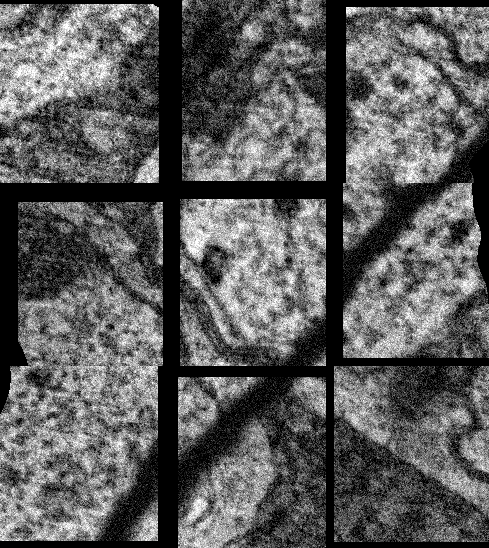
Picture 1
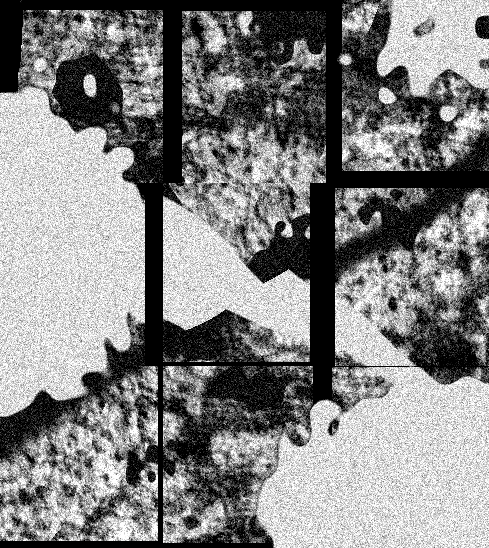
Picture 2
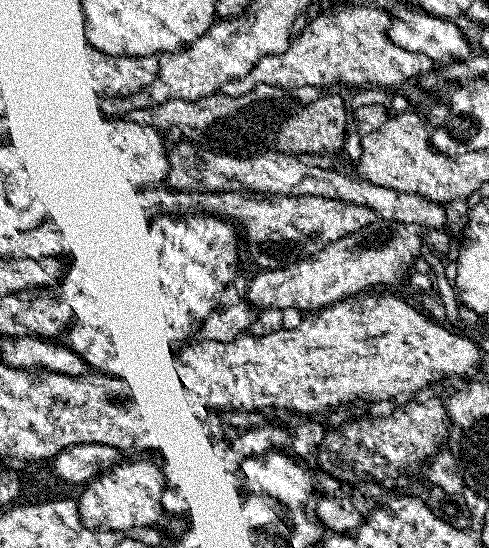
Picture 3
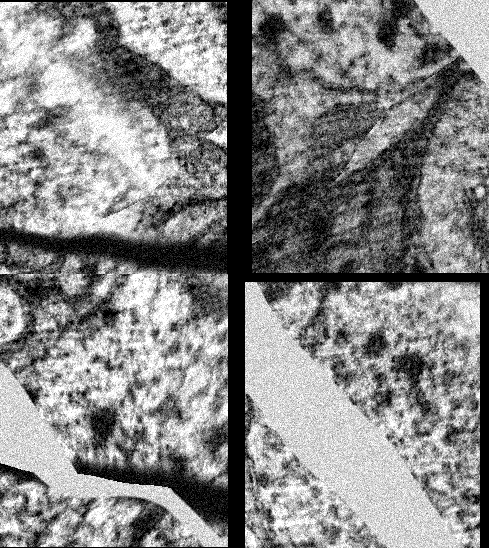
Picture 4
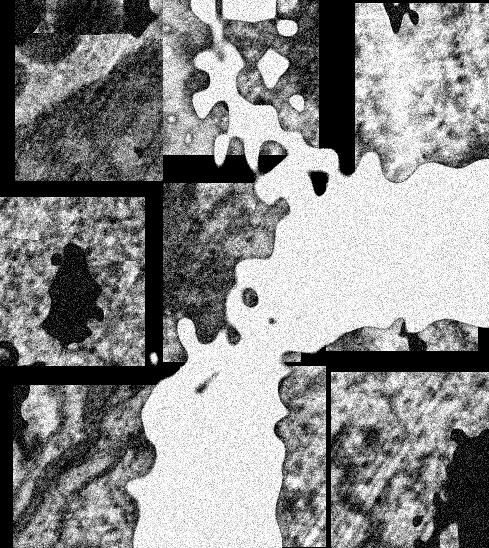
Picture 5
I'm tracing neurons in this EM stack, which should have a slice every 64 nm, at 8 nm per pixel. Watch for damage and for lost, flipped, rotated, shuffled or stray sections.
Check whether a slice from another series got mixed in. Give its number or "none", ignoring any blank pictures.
3

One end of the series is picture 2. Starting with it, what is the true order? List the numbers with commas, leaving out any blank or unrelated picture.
2, 5, 1, 4

